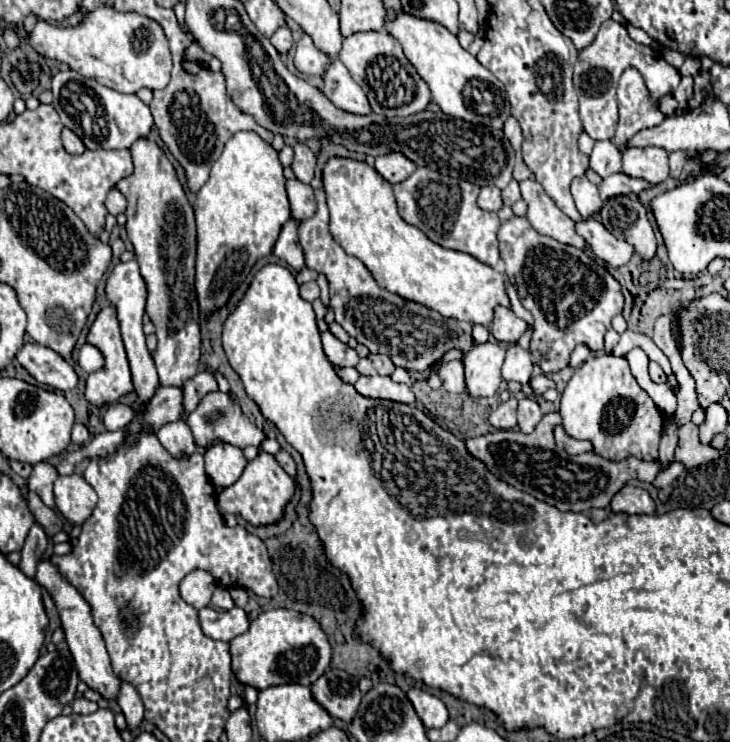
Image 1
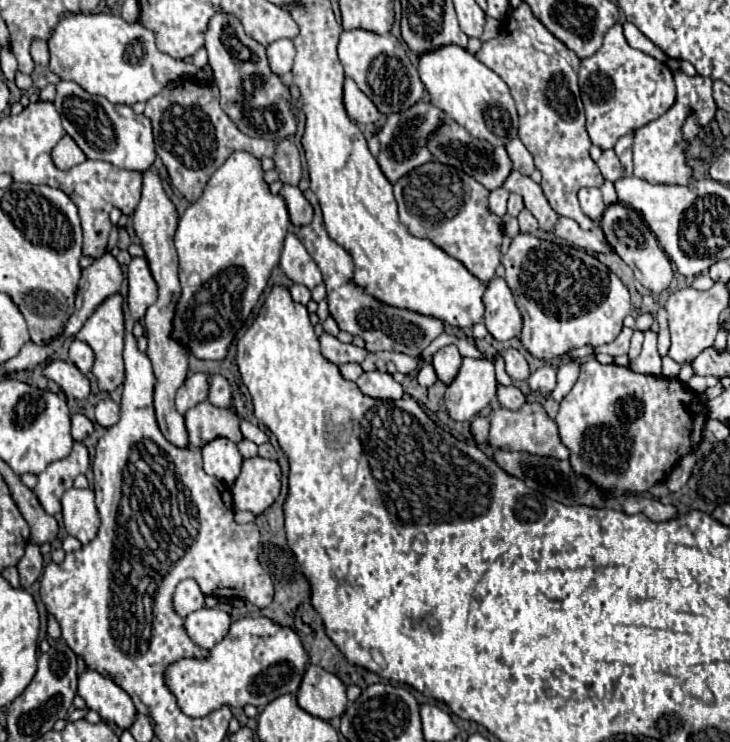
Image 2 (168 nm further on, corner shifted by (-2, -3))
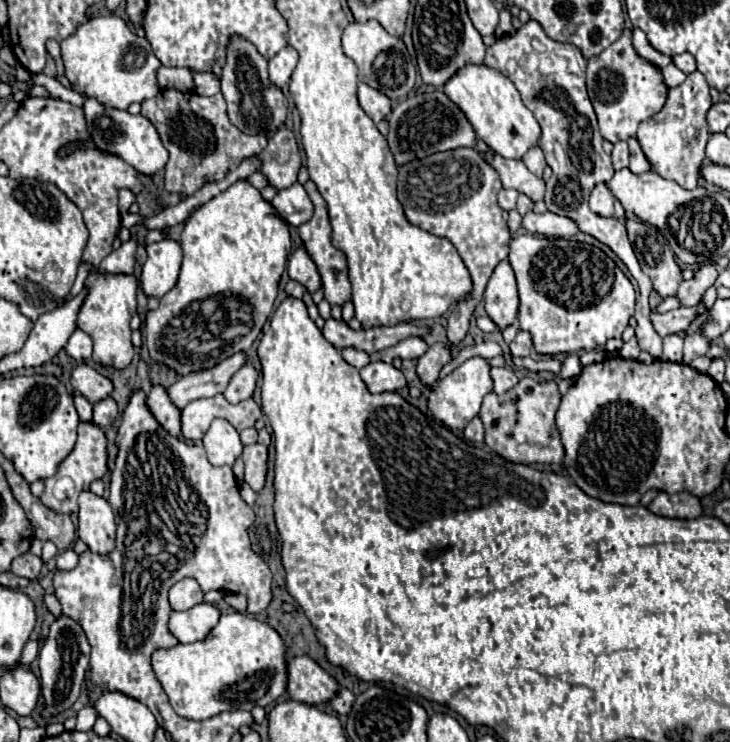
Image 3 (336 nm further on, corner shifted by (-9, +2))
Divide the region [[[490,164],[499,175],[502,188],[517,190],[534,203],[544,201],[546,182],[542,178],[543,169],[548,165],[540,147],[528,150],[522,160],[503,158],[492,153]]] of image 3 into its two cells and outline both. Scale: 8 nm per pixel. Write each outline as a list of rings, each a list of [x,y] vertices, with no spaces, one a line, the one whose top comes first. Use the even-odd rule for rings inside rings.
[[[540,147],[531,148],[522,158],[523,164],[537,178],[543,178],[543,169],[548,166],[544,157],[544,152]]]
[[[492,153],[490,164],[497,171],[502,188],[517,190],[531,198],[534,203],[544,201],[546,182],[533,175],[522,160],[503,158],[499,154]]]

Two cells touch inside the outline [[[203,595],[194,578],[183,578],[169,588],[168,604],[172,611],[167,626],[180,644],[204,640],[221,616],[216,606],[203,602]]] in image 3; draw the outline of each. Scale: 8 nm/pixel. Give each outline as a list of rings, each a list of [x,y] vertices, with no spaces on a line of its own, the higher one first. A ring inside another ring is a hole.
[[[183,578],[175,582],[168,591],[168,604],[172,611],[184,611],[203,603],[204,593],[194,578]]]
[[[203,602],[189,610],[171,611],[167,626],[170,635],[175,636],[180,644],[190,644],[204,640],[217,624],[221,613],[212,603]]]

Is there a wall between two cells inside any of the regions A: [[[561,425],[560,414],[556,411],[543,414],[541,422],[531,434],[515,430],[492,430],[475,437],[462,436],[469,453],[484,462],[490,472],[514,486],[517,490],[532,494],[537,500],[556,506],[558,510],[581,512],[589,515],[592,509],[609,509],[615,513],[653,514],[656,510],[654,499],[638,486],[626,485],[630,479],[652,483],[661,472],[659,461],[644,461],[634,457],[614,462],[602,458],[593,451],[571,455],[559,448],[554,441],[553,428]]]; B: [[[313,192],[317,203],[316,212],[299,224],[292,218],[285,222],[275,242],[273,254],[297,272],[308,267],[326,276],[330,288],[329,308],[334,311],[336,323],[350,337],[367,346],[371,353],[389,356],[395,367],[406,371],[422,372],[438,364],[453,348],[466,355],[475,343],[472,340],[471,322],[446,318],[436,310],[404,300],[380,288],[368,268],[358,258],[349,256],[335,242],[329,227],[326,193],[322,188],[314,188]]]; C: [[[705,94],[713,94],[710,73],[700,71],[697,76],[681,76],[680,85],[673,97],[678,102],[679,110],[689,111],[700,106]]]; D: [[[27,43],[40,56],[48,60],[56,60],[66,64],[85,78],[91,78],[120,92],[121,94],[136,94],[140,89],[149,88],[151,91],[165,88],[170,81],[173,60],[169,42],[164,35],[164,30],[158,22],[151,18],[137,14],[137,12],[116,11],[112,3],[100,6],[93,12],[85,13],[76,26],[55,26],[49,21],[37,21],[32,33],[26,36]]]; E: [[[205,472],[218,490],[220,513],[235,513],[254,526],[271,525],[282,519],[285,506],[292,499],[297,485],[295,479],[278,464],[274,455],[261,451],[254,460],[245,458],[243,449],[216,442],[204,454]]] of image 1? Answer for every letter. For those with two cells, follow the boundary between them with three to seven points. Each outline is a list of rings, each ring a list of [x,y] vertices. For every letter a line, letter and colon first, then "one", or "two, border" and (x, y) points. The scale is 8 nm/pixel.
A: two, border (625, 485), (610, 500), (609, 508)
B: two, border (298, 224), (296, 226), (297, 236), (306, 266)
C: two, border (693, 76), (694, 90), (688, 102), (689, 109)
D: one
E: two, border (249, 460), (239, 476), (230, 485), (220, 489)

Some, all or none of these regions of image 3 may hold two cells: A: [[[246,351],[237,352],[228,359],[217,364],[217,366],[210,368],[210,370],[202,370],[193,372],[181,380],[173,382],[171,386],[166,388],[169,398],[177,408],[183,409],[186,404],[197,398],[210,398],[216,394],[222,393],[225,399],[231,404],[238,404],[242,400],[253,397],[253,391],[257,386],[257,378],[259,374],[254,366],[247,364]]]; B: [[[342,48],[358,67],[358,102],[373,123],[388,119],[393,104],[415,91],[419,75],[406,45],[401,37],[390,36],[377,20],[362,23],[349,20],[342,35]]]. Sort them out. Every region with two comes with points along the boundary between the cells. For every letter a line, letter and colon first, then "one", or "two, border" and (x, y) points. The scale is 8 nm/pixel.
A: two, border (246, 363), (232, 376), (226, 388), (221, 392)
B: two, border (358, 81), (364, 81), (369, 86), (382, 91), (393, 103)

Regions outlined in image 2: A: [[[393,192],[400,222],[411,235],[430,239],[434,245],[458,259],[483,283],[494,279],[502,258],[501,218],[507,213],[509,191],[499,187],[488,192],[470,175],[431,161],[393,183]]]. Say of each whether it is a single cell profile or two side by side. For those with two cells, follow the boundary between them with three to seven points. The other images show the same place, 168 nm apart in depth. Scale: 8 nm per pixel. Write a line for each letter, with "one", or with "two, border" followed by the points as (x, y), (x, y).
A: two, border (489, 192), (487, 196), (488, 207), (500, 218)

